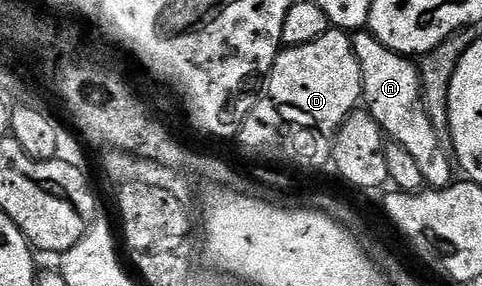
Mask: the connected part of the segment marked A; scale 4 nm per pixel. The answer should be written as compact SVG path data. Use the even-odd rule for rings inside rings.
M360 29L354 32L351 44L357 57L357 65L361 67L362 102L365 104L365 110L374 117L379 128L383 130L384 136L390 142L399 143L401 149L406 149L409 152L409 157L413 157L413 161L417 161L417 165L421 168L423 182L428 188L451 186L453 182L453 176L451 176L453 160L445 157L445 153L441 153L441 145L437 145L437 133L433 133L433 125L423 108L423 85L419 82L420 68L416 64L414 67L411 64L414 62L408 56L397 53L381 41L377 41L377 37L371 34L370 30Z

